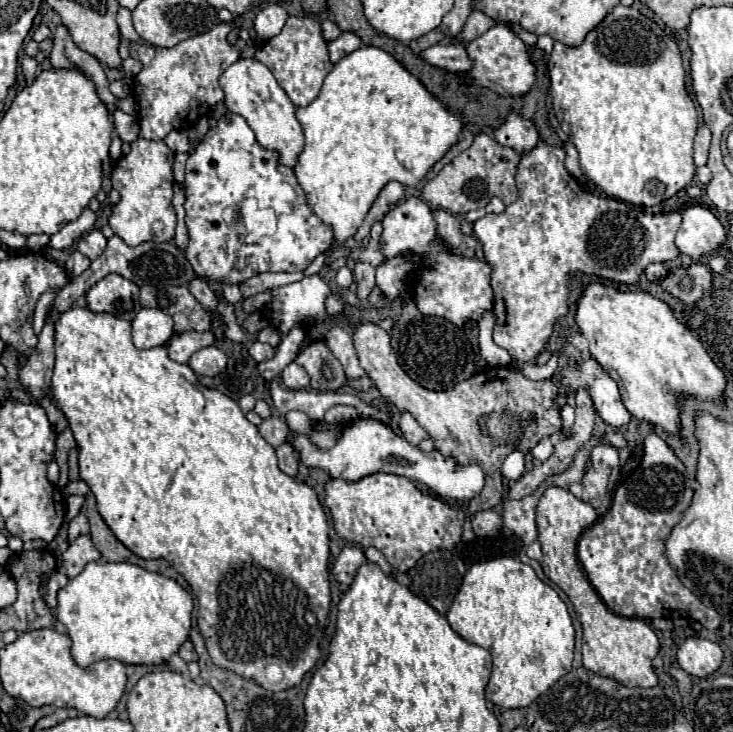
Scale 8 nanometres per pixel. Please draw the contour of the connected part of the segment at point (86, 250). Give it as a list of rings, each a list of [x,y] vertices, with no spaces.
[[[91,230],[91,232],[83,234],[77,242],[77,250],[81,254],[85,254],[89,260],[95,260],[97,256],[101,256],[105,246],[107,246],[107,238],[99,230]]]

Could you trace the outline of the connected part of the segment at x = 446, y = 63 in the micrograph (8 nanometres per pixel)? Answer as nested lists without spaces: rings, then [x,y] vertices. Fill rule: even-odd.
[[[453,44],[429,46],[427,50],[421,52],[421,58],[427,64],[437,66],[437,68],[447,70],[447,72],[467,72],[473,66],[473,62],[467,58],[465,46],[453,46]]]

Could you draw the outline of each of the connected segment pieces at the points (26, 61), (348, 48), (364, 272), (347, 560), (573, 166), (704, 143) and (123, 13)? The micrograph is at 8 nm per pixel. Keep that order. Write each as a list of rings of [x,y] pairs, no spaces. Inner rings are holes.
[[[25,56],[25,58],[21,60],[21,70],[23,70],[23,74],[25,74],[25,80],[27,80],[27,82],[33,82],[33,78],[35,78],[35,74],[37,74],[37,62],[35,62],[35,58]]]
[[[343,32],[337,40],[329,42],[329,56],[331,56],[331,62],[337,64],[343,56],[355,52],[359,46],[361,46],[361,40],[359,40],[353,32]]]
[[[357,262],[353,276],[355,276],[355,284],[357,284],[357,296],[361,300],[365,300],[371,294],[371,290],[375,288],[375,268],[371,264]]]
[[[357,546],[343,548],[343,552],[339,554],[339,558],[333,564],[333,574],[335,574],[337,582],[349,586],[353,582],[353,574],[365,562],[367,562],[367,556],[365,556],[365,552],[361,548],[357,548]]]
[[[565,142],[565,152],[567,152],[567,158],[565,158],[565,168],[567,168],[567,172],[569,172],[571,176],[579,178],[583,172],[581,172],[581,168],[579,168],[579,158],[577,158],[575,146],[573,146],[571,142]]]
[[[701,126],[695,136],[695,166],[705,166],[709,142],[711,142],[711,130],[707,126]]]
[[[119,8],[117,12],[117,24],[119,24],[119,32],[125,40],[131,40],[131,42],[141,42],[141,44],[147,44],[145,40],[141,40],[133,28],[133,22],[131,22],[131,10],[129,8]]]

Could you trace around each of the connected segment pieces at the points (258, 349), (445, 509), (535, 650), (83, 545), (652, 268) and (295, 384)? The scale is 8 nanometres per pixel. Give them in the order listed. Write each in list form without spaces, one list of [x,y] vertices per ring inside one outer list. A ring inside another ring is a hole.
[[[253,342],[253,346],[249,348],[249,356],[255,360],[255,362],[263,362],[263,360],[269,360],[273,358],[273,348],[269,344],[263,344],[263,342]]]
[[[377,472],[371,476],[363,476],[357,482],[345,482],[343,478],[329,478],[325,482],[325,504],[331,510],[333,516],[333,524],[335,524],[335,532],[347,540],[347,542],[355,542],[361,544],[363,548],[375,546],[377,550],[381,550],[387,560],[393,564],[393,568],[397,572],[407,572],[411,566],[415,566],[415,562],[437,548],[445,548],[451,550],[453,546],[457,546],[461,542],[461,520],[455,508],[451,508],[447,502],[443,502],[437,496],[425,494],[419,488],[415,488],[415,484],[409,478],[397,476],[397,474],[385,474],[385,472]]]
[[[501,556],[485,562],[473,564],[461,582],[457,596],[453,598],[451,608],[447,610],[447,620],[451,628],[463,636],[467,642],[477,644],[491,652],[493,672],[485,688],[487,700],[501,708],[525,708],[537,700],[551,684],[571,670],[573,650],[575,650],[575,628],[569,616],[565,602],[559,594],[541,582],[535,570],[521,560],[511,556]]]
[[[79,536],[61,554],[61,570],[63,570],[63,574],[67,578],[73,578],[85,568],[87,562],[93,562],[93,560],[99,560],[99,558],[101,558],[101,554],[93,546],[91,538],[89,536]]]
[[[649,264],[645,268],[645,274],[647,274],[649,282],[657,282],[657,280],[661,280],[661,278],[667,276],[667,268],[663,264]]]
[[[291,362],[283,368],[281,372],[281,380],[287,388],[293,388],[293,390],[299,390],[299,388],[307,388],[309,386],[309,376],[305,372],[305,368],[301,368],[299,364]]]

